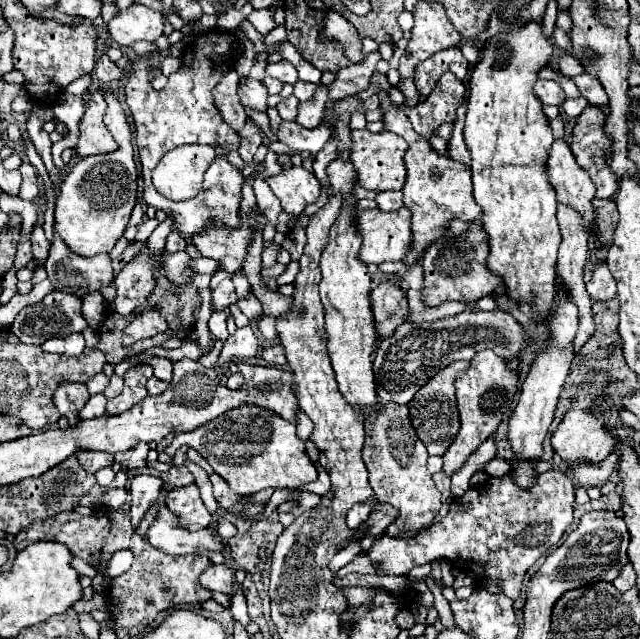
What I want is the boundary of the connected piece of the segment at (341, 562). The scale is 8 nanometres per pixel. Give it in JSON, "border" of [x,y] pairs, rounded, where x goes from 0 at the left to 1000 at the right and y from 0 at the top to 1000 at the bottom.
{"border":[[[550,848],[527,867],[514,879],[516,892],[525,898],[536,886],[552,876],[552,873],[564,862],[563,848]]]}

